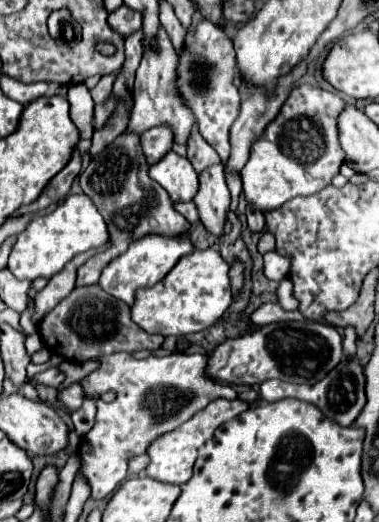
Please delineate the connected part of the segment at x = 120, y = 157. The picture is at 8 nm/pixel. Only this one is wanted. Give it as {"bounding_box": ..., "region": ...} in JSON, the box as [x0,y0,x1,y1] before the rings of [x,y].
{"bounding_box":[75,131,189,285],"region":[[[123,131],[101,155],[95,155],[87,169],[81,173],[81,189],[85,195],[93,199],[99,213],[103,215],[111,247],[103,253],[97,253],[87,263],[83,263],[77,269],[77,281],[75,285],[95,285],[101,277],[103,267],[121,255],[131,241],[147,235],[147,233],[159,233],[159,235],[183,235],[189,231],[189,223],[173,209],[173,201],[169,195],[159,187],[159,183],[153,183],[149,177],[149,165],[145,163],[145,155],[141,155],[141,143],[139,133]]]}

